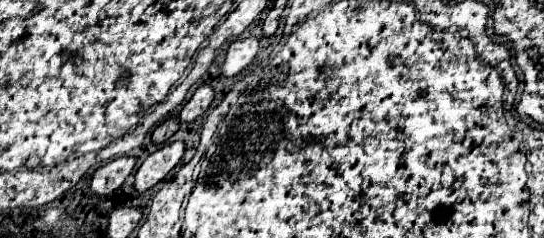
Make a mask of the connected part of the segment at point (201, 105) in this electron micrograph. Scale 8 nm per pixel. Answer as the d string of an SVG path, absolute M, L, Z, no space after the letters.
M203 84L201 88L197 88L197 92L193 94L193 98L183 106L179 118L181 118L183 122L193 122L195 118L199 118L201 114L205 114L205 112L209 110L213 98L215 98L213 88L211 88L209 84Z

